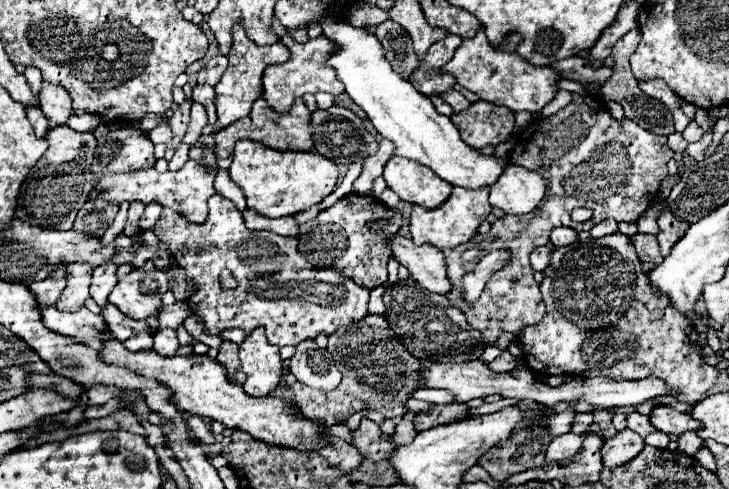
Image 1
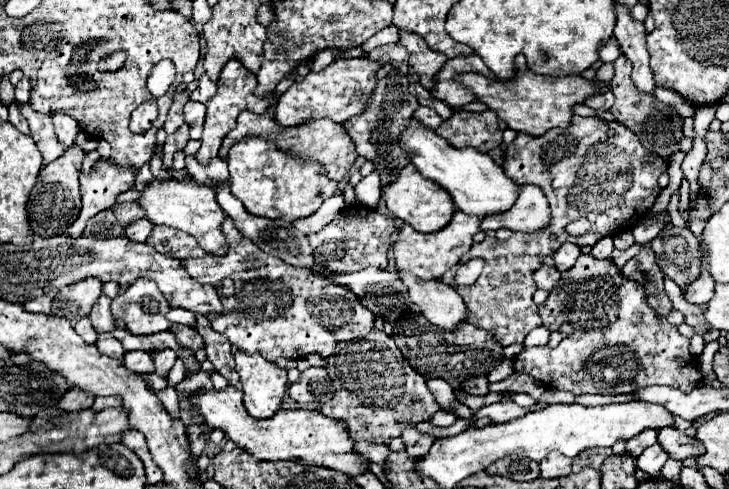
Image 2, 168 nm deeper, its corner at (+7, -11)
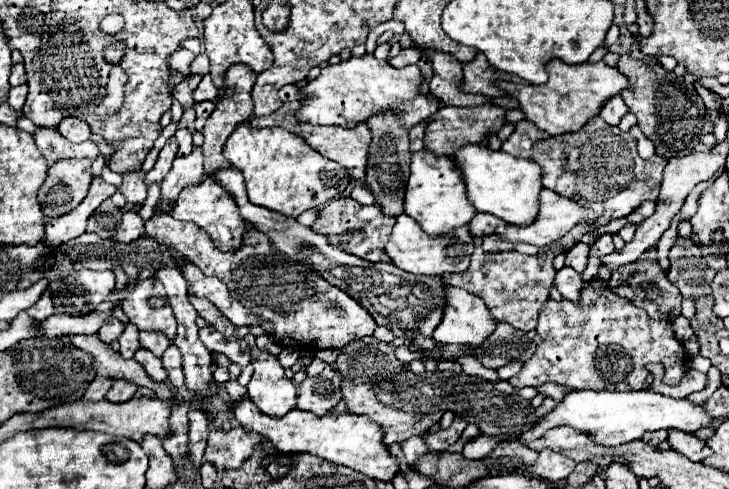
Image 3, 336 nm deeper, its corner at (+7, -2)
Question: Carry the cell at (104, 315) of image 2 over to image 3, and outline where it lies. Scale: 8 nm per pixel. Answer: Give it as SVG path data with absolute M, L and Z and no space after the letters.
M109 315L109 319L105 319L105 323L97 335L103 343L111 343L113 339L117 339L123 333L123 329L125 329L125 325L121 321L117 321L113 315Z

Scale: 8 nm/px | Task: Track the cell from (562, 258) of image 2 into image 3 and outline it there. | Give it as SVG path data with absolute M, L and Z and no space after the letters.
M575 243L567 253L565 253L565 265L573 267L577 273L585 271L587 265L587 257L589 257L589 245L585 243Z

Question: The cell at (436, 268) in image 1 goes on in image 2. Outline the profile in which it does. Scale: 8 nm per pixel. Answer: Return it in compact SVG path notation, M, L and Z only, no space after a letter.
M403 274L403 284L409 290L409 300L417 304L429 324L455 332L463 322L467 322L467 306L463 298L441 280L417 280L415 276Z

